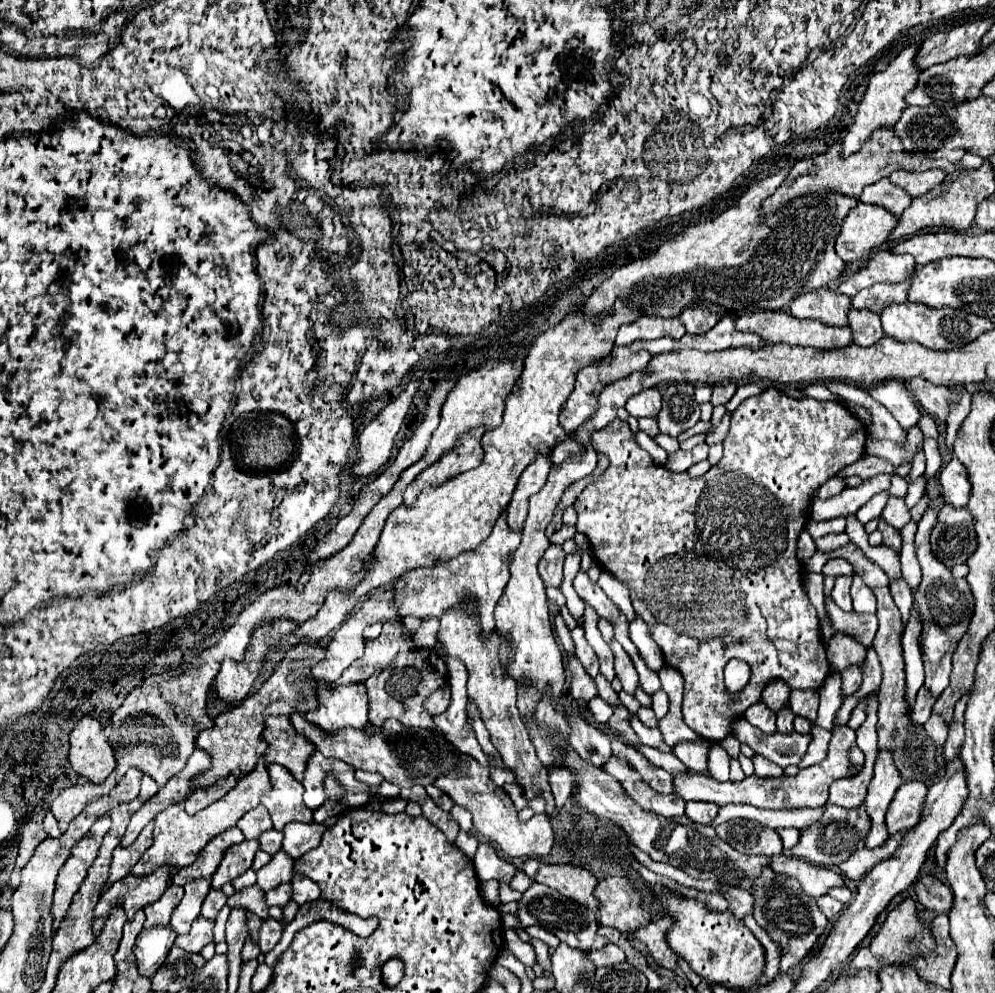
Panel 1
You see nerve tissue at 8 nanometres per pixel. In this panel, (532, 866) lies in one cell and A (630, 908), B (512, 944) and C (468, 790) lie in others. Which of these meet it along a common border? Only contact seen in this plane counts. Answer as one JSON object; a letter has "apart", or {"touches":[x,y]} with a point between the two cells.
{"A":{"touches":[594,896]},"B":"apart","C":{"touches":[535,858]}}

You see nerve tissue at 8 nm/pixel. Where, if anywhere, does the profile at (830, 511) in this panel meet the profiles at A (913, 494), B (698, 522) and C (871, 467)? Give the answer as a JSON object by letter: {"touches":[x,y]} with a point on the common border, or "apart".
{"A":"apart","B":{"touches":[809,509]},"C":{"touches":[878,475]}}

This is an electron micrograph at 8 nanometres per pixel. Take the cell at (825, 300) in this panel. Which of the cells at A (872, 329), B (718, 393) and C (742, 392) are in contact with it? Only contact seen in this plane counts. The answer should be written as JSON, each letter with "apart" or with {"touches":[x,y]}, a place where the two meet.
{"A":{"touches":[847,316]},"B":"apart","C":"apart"}

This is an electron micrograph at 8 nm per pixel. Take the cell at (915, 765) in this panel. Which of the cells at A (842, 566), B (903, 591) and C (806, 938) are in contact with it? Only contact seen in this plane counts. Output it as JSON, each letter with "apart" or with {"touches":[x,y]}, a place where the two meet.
{"A":{"touches":[834,558]},"B":{"touches":[895,604]},"C":"apart"}

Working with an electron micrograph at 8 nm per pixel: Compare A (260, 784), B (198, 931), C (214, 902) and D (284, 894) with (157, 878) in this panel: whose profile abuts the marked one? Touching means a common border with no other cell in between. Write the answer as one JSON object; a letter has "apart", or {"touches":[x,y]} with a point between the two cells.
{"A":{"touches":[153,870]},"B":"apart","C":"apart","D":"apart"}

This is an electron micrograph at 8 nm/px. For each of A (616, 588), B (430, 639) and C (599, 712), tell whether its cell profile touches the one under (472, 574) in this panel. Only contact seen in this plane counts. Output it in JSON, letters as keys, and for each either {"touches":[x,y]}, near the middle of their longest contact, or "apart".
{"A":"apart","B":{"touches":[430,615]},"C":"apart"}

